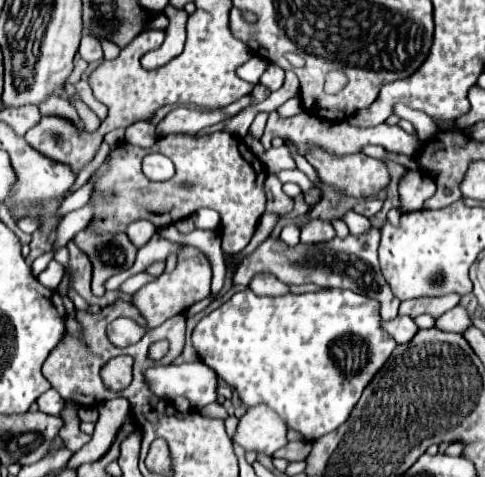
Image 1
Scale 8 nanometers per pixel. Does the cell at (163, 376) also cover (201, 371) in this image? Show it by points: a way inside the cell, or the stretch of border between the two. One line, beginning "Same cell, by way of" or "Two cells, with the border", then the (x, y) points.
Same cell, by way of (182, 371)

